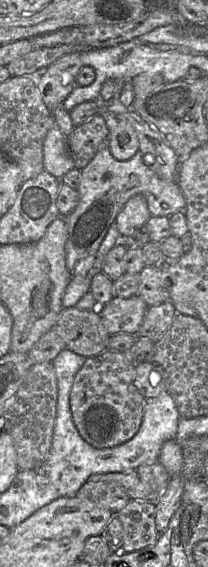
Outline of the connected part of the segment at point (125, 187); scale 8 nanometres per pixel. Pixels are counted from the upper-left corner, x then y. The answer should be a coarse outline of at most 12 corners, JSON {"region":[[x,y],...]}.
{"region":[[108,139],[81,170],[66,266],[96,254],[134,195],[152,216],[185,213],[176,182],[139,150],[115,159]]}

